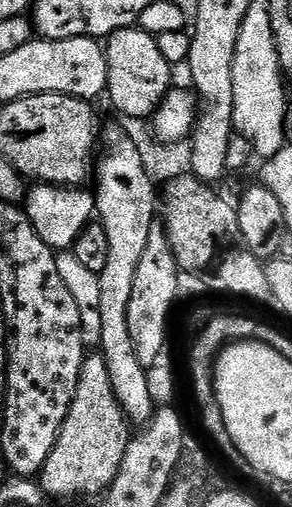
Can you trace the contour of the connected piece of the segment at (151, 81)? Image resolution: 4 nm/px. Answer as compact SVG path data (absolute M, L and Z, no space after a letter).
M137 25L125 27L109 35L105 40L104 50L108 61L105 94L110 95L111 105L130 119L149 120L162 104L163 97L172 90L172 65L164 61L164 56L160 54L157 38Z

